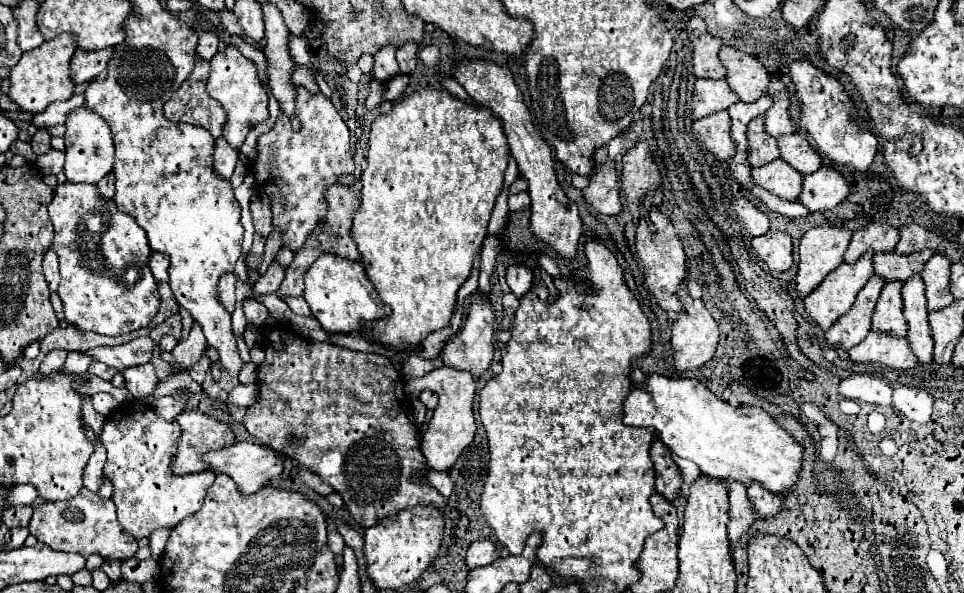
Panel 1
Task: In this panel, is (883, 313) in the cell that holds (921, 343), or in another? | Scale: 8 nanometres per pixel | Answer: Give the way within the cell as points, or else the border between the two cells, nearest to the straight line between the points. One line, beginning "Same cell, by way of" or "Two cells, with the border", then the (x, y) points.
Two cells, with the border (903, 285), (901, 289), (901, 297), (903, 300), (902, 312), (907, 322), (907, 337)

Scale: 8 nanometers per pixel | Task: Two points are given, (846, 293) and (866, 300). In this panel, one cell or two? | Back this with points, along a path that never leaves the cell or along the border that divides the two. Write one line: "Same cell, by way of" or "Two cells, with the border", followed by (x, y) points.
Two cells, with the border (825, 331), (828, 331), (850, 310), (852, 304), (856, 301), (858, 292), (864, 288), (873, 275)

